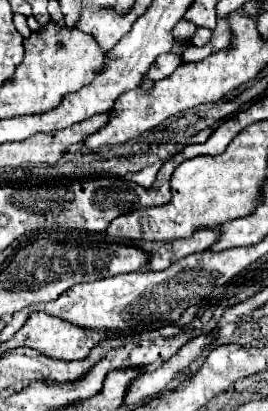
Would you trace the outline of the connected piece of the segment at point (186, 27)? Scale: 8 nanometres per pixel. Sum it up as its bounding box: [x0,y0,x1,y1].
[173,21,197,41]

